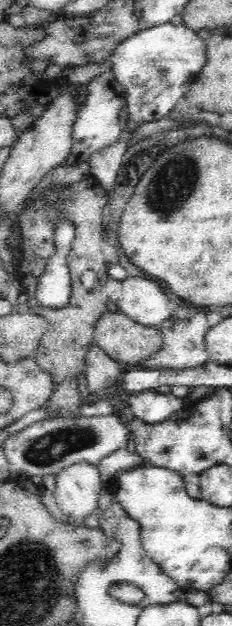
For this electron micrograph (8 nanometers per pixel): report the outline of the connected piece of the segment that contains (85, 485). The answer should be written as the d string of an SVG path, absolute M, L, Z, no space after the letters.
M80 460L56 472L52 495L64 514L82 519L96 508L102 484L99 465Z

